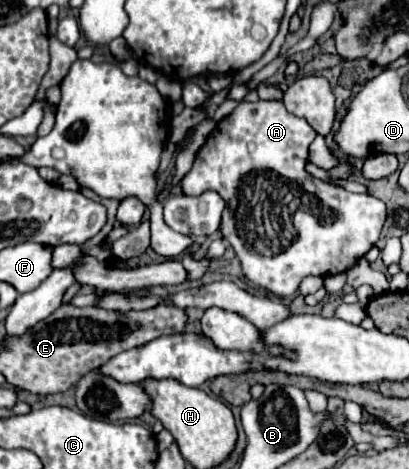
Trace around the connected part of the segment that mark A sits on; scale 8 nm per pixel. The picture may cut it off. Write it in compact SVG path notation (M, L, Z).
M244 101L208 135L192 169L182 179L186 195L216 191L226 201L234 213L234 239L226 241L240 257L246 279L282 297L292 297L306 275L328 277L350 269L376 245L386 221L386 205L380 199L350 193L338 185L316 179L306 171L308 147L314 137L316 131L308 121L288 113L280 101Z

